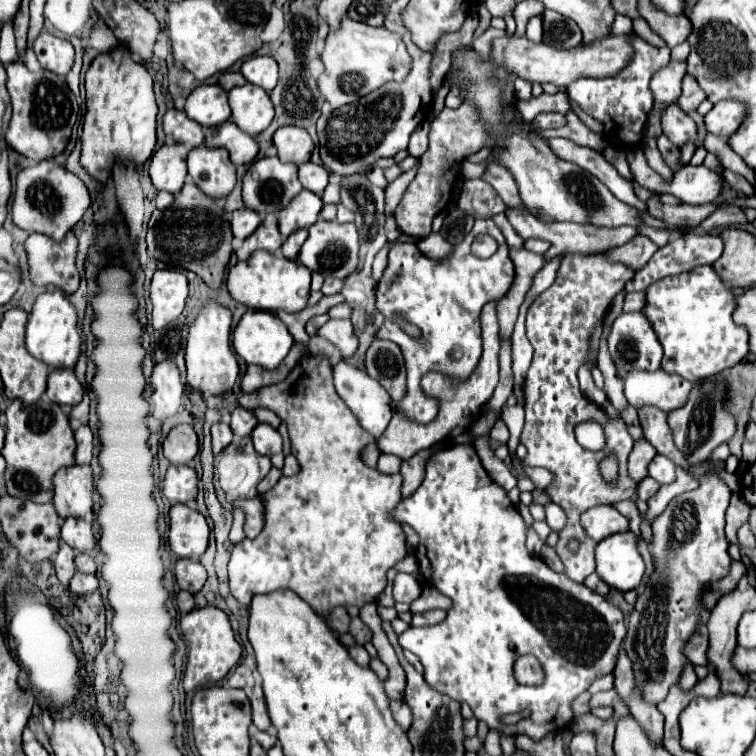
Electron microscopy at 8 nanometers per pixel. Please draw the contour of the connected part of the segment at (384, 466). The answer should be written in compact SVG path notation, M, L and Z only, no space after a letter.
M381 454L379 456L379 464L377 470L383 474L397 474L401 468L401 458L393 456L393 454Z

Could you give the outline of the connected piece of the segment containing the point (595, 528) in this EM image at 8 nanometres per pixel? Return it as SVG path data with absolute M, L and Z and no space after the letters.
M595 506L595 508L585 510L581 514L581 524L583 524L585 532L595 542L601 542L609 534L629 530L629 520L619 510L615 510L613 506Z

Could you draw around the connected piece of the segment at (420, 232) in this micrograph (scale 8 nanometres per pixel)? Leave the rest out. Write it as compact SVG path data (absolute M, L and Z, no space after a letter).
M461 104L457 110L443 108L441 114L435 116L431 122L428 138L427 152L421 156L419 172L415 180L407 186L395 210L395 220L399 230L413 238L425 238L427 234L431 234L431 220L443 208L443 192L451 192L455 178L459 176L461 162L469 154L475 154L477 150L481 150L485 144L491 142L491 134L477 120L473 108L465 104Z

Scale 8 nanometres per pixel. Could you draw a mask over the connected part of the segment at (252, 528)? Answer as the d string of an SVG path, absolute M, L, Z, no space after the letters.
M253 498L253 500L239 500L237 504L233 504L233 510L243 510L245 512L245 536L247 538L255 538L261 532L263 526L263 504L261 500Z

